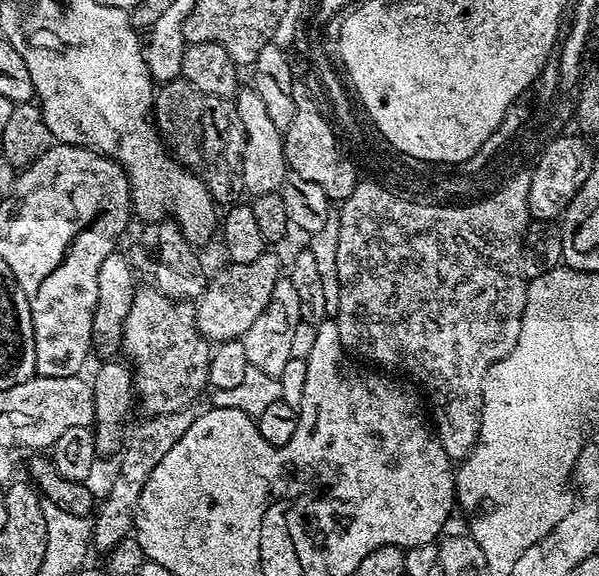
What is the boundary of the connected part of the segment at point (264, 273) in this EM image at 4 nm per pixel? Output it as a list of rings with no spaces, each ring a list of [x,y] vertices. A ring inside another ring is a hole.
[[[265,253],[254,261],[245,263],[229,262],[212,280],[207,280],[206,286],[198,296],[195,304],[195,325],[200,334],[209,340],[236,339],[239,340],[258,321],[258,313],[266,309],[270,301],[270,293],[274,293],[274,285],[282,278],[280,259],[271,253]]]

